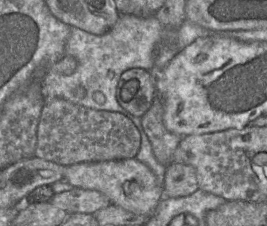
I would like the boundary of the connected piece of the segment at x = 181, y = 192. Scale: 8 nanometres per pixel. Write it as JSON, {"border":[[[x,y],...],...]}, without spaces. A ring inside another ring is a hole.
{"border":[[[171,163],[166,167],[163,184],[164,197],[184,197],[198,188],[197,173],[193,166]]]}

